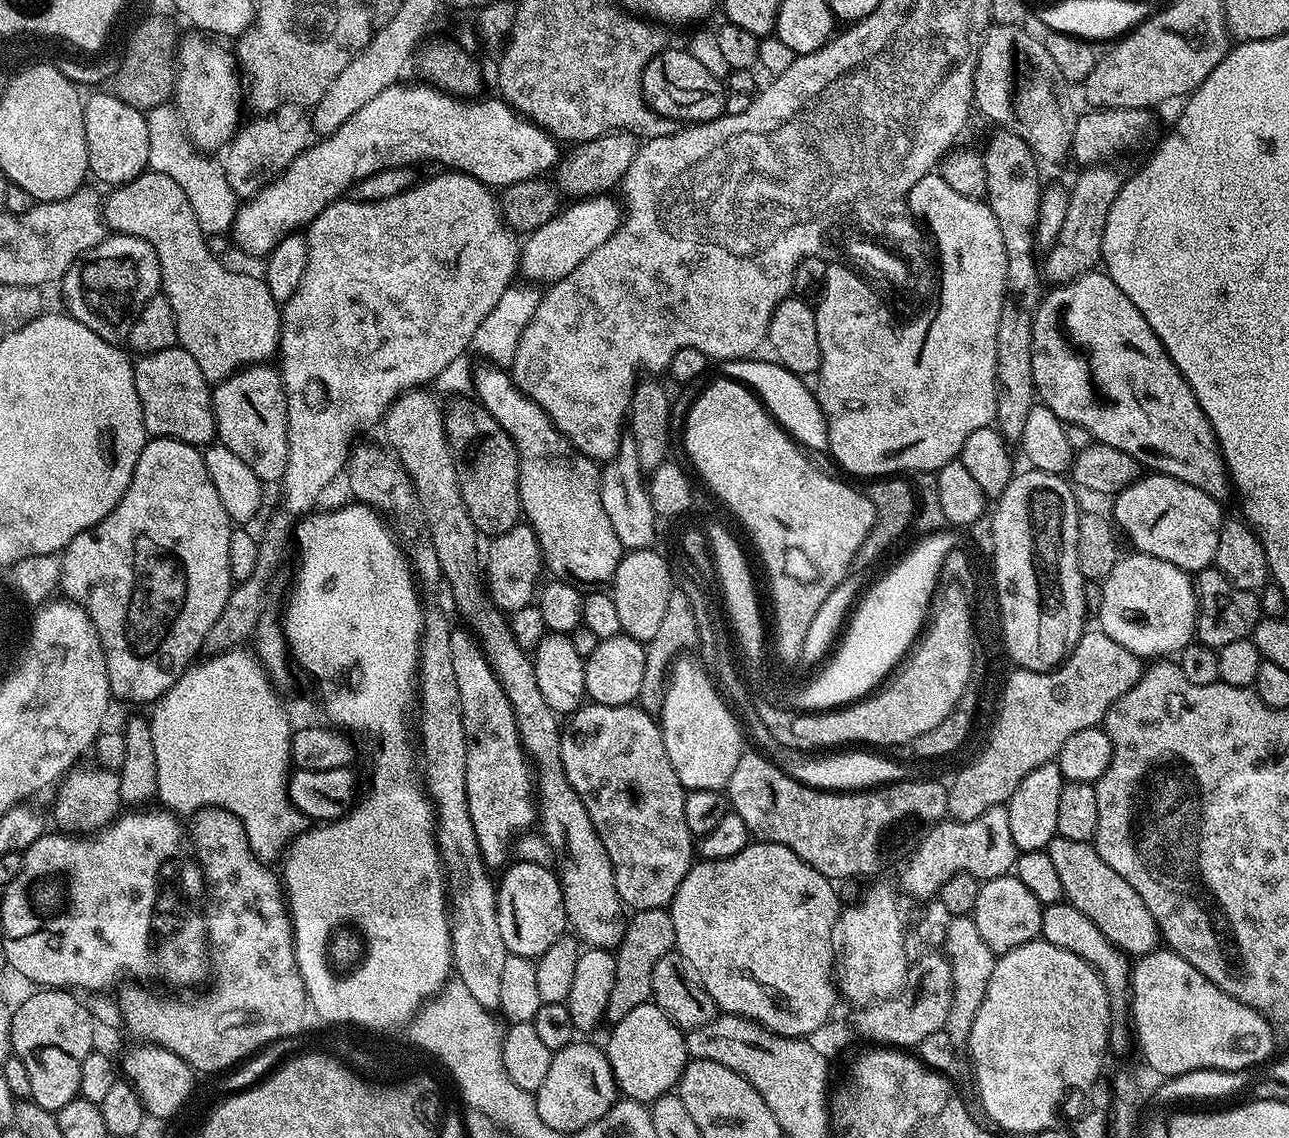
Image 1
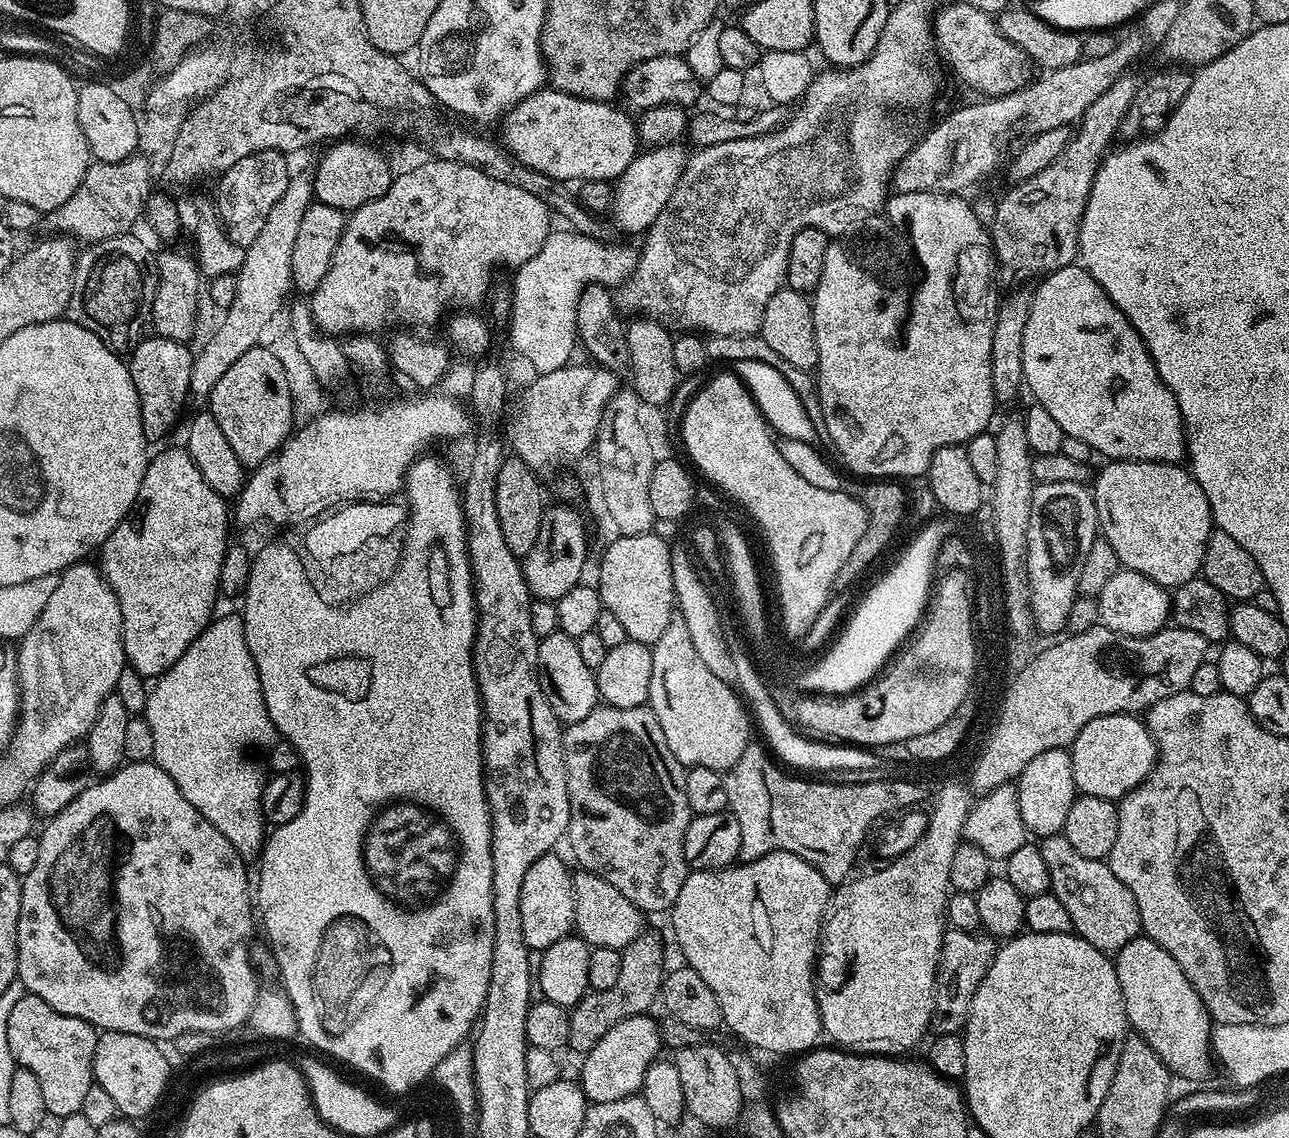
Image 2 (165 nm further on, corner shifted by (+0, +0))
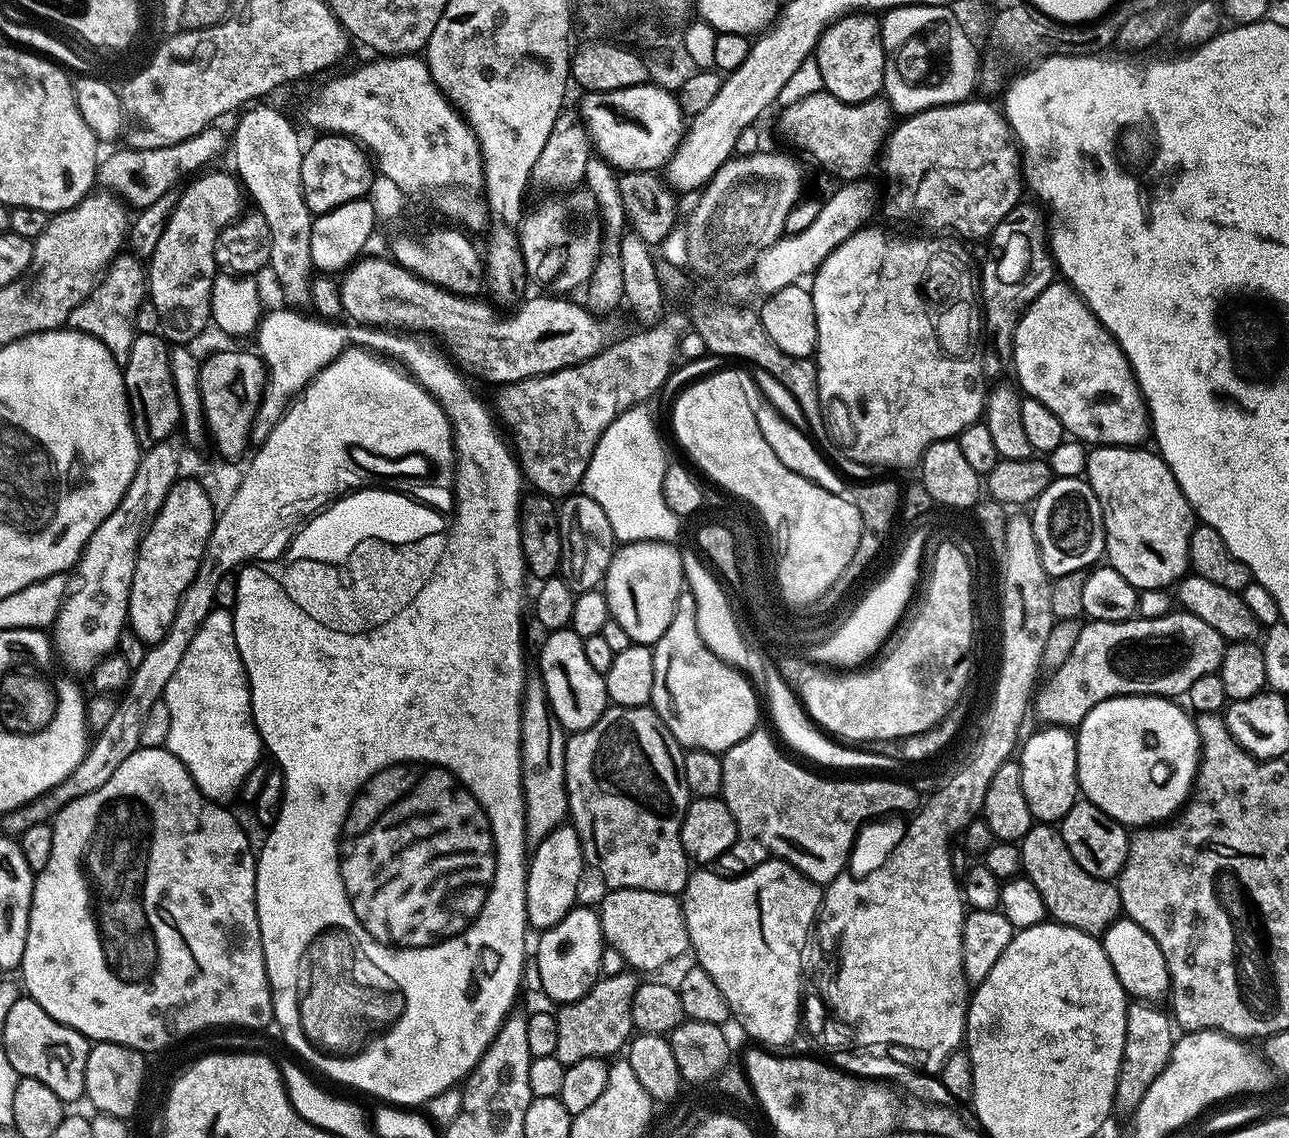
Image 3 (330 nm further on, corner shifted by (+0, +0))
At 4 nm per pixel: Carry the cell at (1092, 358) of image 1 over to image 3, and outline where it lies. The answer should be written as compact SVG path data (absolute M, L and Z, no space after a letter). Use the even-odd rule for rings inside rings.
M1053 282L1022 314L1012 339L1010 357L1016 363L1015 383L1025 397L1042 402L1058 414L1065 433L1088 446L1140 446L1150 436L1150 417L1140 383L1115 336L1089 310L1084 299L1067 282Z

